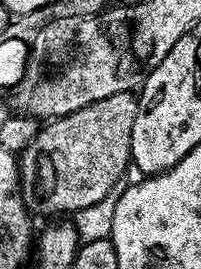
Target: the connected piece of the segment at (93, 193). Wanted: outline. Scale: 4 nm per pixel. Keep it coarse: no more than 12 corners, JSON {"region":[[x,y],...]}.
{"region":[[110,95],[18,154],[40,213],[104,199],[130,167],[138,100]]}

